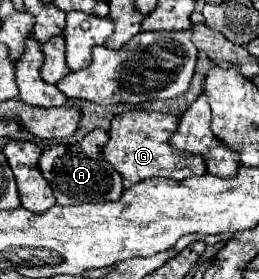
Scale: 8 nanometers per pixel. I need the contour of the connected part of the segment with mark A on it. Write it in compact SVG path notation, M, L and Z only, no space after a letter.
M93 129L81 141L73 145L55 143L41 153L39 169L43 171L45 179L49 181L53 195L59 205L77 205L77 203L105 203L117 201L123 193L123 179L113 169L111 163L103 157L103 145L107 143L109 135L103 129Z

